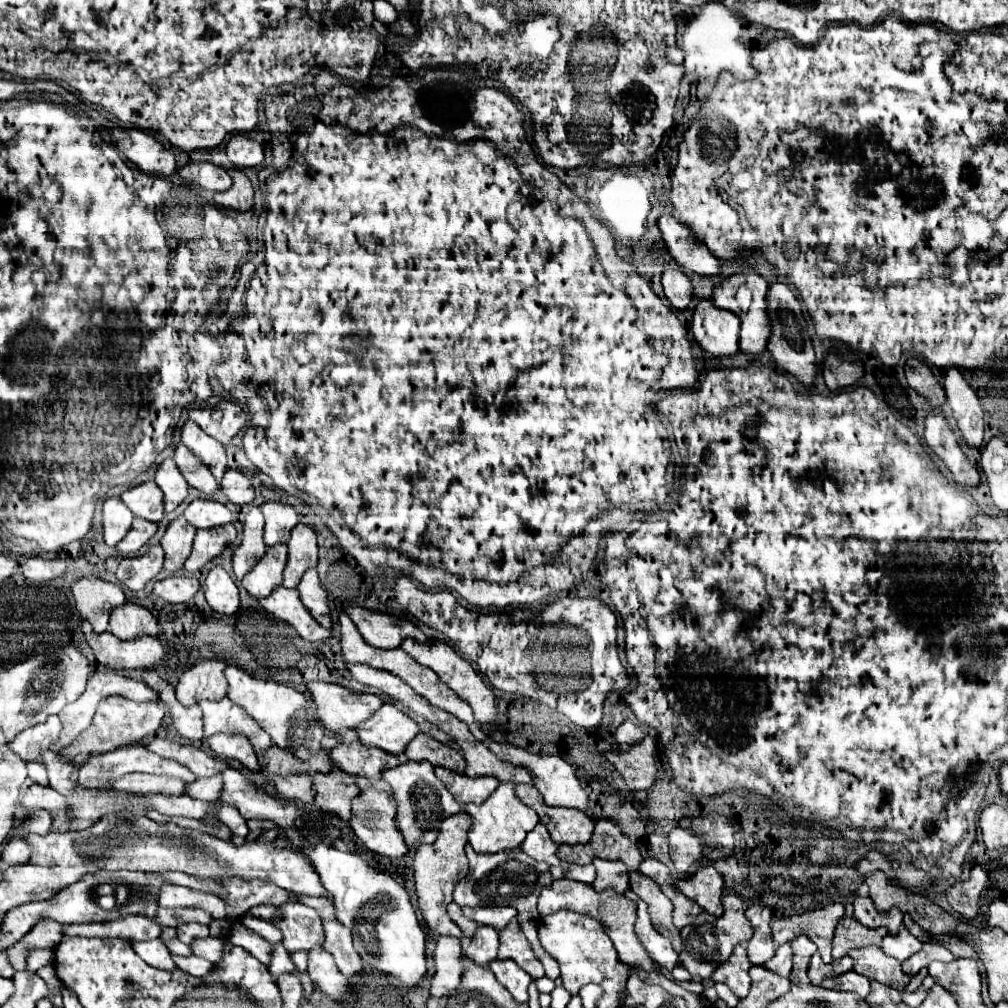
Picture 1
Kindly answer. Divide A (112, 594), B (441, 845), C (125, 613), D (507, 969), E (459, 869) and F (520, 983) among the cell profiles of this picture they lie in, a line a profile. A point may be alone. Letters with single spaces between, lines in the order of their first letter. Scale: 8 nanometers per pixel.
A
B E
C
D F

